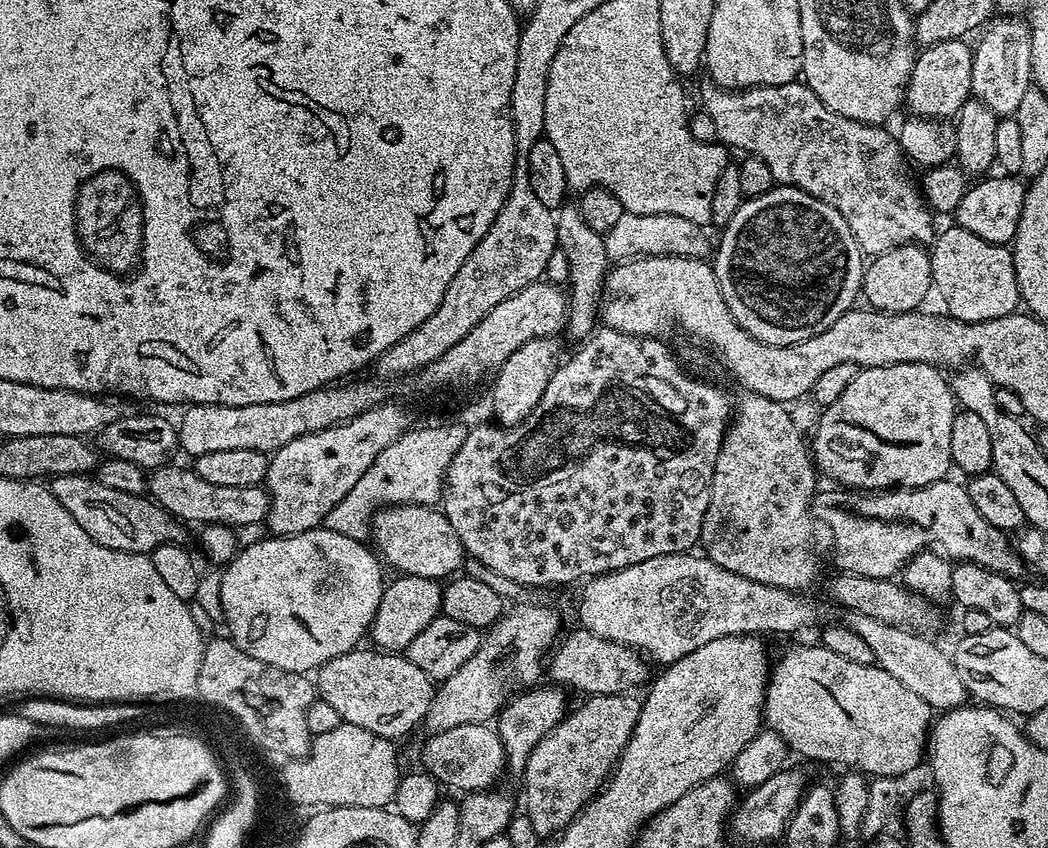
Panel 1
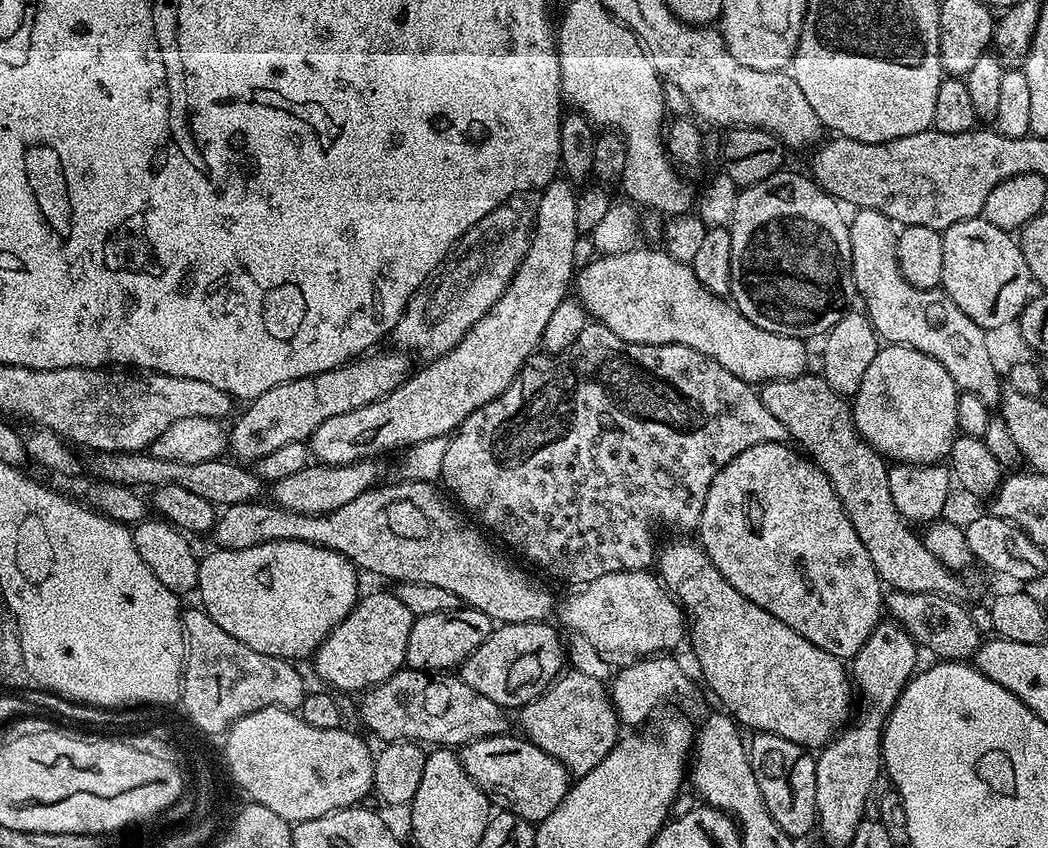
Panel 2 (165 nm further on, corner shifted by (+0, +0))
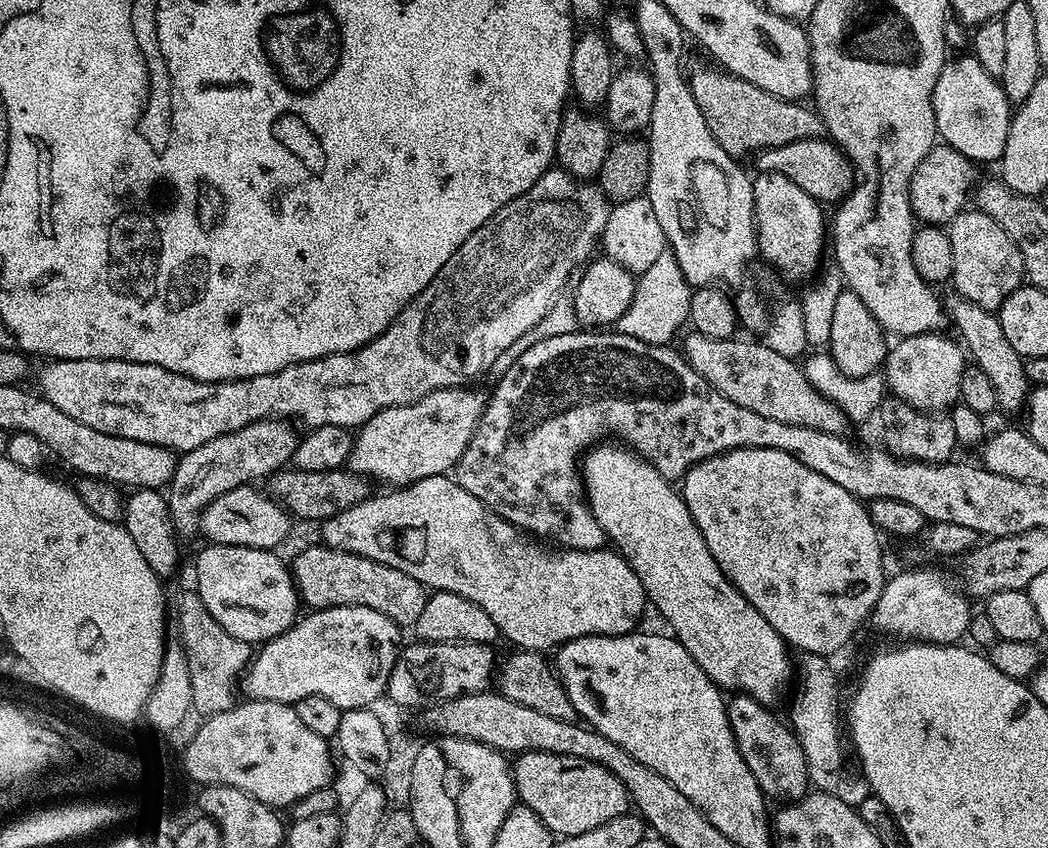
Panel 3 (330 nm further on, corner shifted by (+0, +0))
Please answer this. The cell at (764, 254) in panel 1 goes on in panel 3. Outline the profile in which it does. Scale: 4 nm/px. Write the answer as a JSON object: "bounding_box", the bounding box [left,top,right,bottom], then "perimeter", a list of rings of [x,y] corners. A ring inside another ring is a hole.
{"bounding_box":[752,172,826,281],"perimeter":[[[773,172],[759,173],[752,181],[752,189],[759,259],[777,268],[788,280],[811,281],[817,275],[820,255],[826,252],[826,216],[824,220],[821,201],[806,194],[802,186],[794,186],[790,178]]]}

